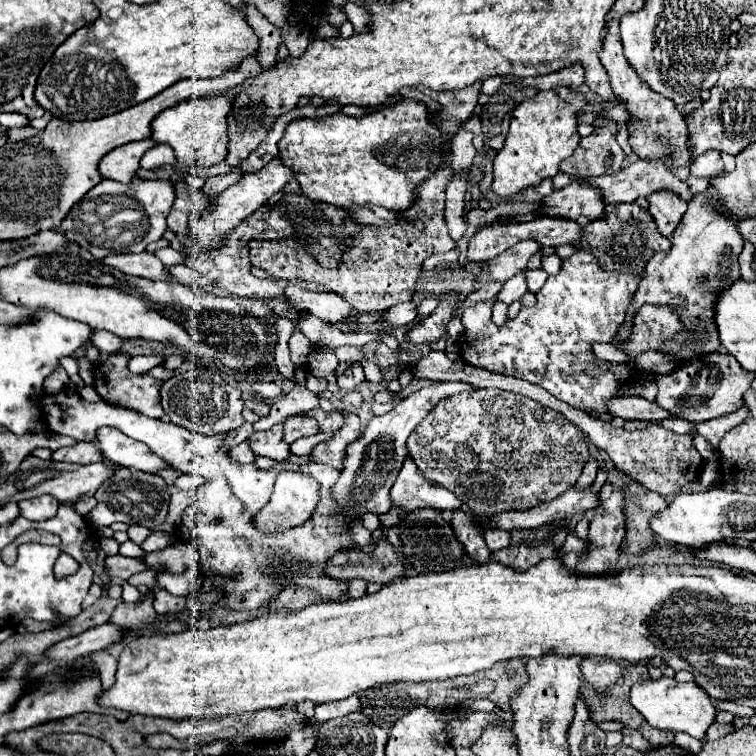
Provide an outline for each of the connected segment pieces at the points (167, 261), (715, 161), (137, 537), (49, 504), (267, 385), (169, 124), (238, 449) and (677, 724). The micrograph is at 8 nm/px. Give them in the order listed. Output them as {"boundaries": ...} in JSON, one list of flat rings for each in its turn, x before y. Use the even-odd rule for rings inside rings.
{"boundaries":[[[161,248,155,252,155,256,159,256,159,260,165,264,165,266,173,266,173,264,183,264,183,254,173,250,173,248]],[[707,150,705,154,697,156,697,160,691,164,691,174,699,178,715,176,719,172,723,172,723,160,717,150]],[[129,526,127,534,129,534,129,540,131,540,131,542,135,542,135,544,143,544,145,538,151,534,151,530,147,530,145,526]],[[37,496,35,500,21,500,19,508,21,508,23,518,41,522,41,520,49,520,57,514,59,500,55,500,53,496]],[[257,382,257,384,253,384,253,390,255,390,261,398,265,398,265,400,275,400,275,398,279,398,281,392,283,392,277,382]],[[209,96,209,98,191,98,167,112,159,114,151,122,151,138,157,144,169,144,175,150,175,156,181,162,197,164,197,166,211,166,221,162,227,156,227,112,231,108,231,100,227,96]],[[241,442,235,448,231,448,231,458,243,464,251,464,255,460,255,454,251,452,251,448,247,448,247,442]],[[663,676,661,680,649,680,649,682,637,682,631,688,631,704,643,714,649,726,659,730,671,730,671,732,685,732,697,740,703,740,707,734,707,728,715,722,717,710,695,682,677,682,675,678]]]}

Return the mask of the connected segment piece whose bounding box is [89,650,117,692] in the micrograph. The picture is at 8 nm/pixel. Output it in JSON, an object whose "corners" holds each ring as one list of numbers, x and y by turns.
{"corners":[[100,650,91,653,91,659,101,674,102,691,108,690,115,682,115,673,117,670,117,660,108,652,108,650]]}

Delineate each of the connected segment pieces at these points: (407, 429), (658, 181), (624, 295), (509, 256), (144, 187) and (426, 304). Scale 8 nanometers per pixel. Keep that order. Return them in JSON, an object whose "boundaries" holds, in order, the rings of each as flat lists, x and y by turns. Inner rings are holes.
{"boundaries":[[[435,382,427,388,411,392,403,402,399,402,385,416,373,416,363,436,357,438,353,444,349,444,345,468,341,472,339,482,333,486,333,498,351,520,361,518,365,512,373,512,379,516,391,508,389,492,391,492,391,484,395,482,403,466,403,460,407,458,409,434,423,422,423,418,427,418,427,412,431,412,431,408,439,404,439,400,451,398,463,390,471,392,475,388,467,382]],[[645,160,629,164,615,176,599,176,599,178,575,176,575,180,595,184,603,192,607,204,635,202,639,196,647,196,657,190,671,190,679,194,685,202,693,198,687,184,677,180,663,164,651,164]],[[577,250,571,258,563,260,563,266,557,276,549,276,545,286,535,294,537,304,533,308,521,308,519,314,513,320,507,320,505,324,497,326,491,320,491,308,493,302,477,302,465,308,463,312,463,332,457,338,459,356,463,362,485,368,503,376,521,378,527,382,533,382,547,392,551,392,555,398,579,408,579,410,597,410,607,412,609,400,615,398,623,386,631,386,637,380,633,378,637,370,629,364,613,364,597,358,593,354,595,342,611,344,615,340,615,332,619,332,619,324,627,320,627,304,631,304,631,296,635,296,635,288,639,288,639,280,643,274,631,274,631,272,619,272,619,270,605,270,599,268,599,260,591,256,585,250]],[[529,238,529,240,521,240,517,242,515,246,511,246,509,250,505,250,503,254,499,254,497,258,489,260,485,264,485,274,481,274,477,280,475,280,475,288,473,290,479,290,485,282,489,280,509,280,511,276,515,276,517,272,525,270,525,264,531,260,533,254,541,252,541,244,537,244,537,240]],[[101,180,61,222,65,232,79,234,79,246,89,250,97,260,109,254,143,252,151,242,157,242,167,230,167,214,175,200,171,180,149,180,119,184],[119,214,119,216,117,216]],[[429,296,429,298,425,298,423,302,419,302,417,304,417,318,421,320,423,316,429,316,431,312,433,312,433,308,437,306,437,298,435,296]]]}

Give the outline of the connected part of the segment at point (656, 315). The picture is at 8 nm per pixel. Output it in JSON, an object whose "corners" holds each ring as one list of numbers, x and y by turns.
{"corners":[[653,304,639,308,631,324,631,336,627,336,627,344,617,346,631,358,643,354,645,350,657,350,659,344,673,340,679,332,683,332,683,322,675,316,673,308,659,308]]}

